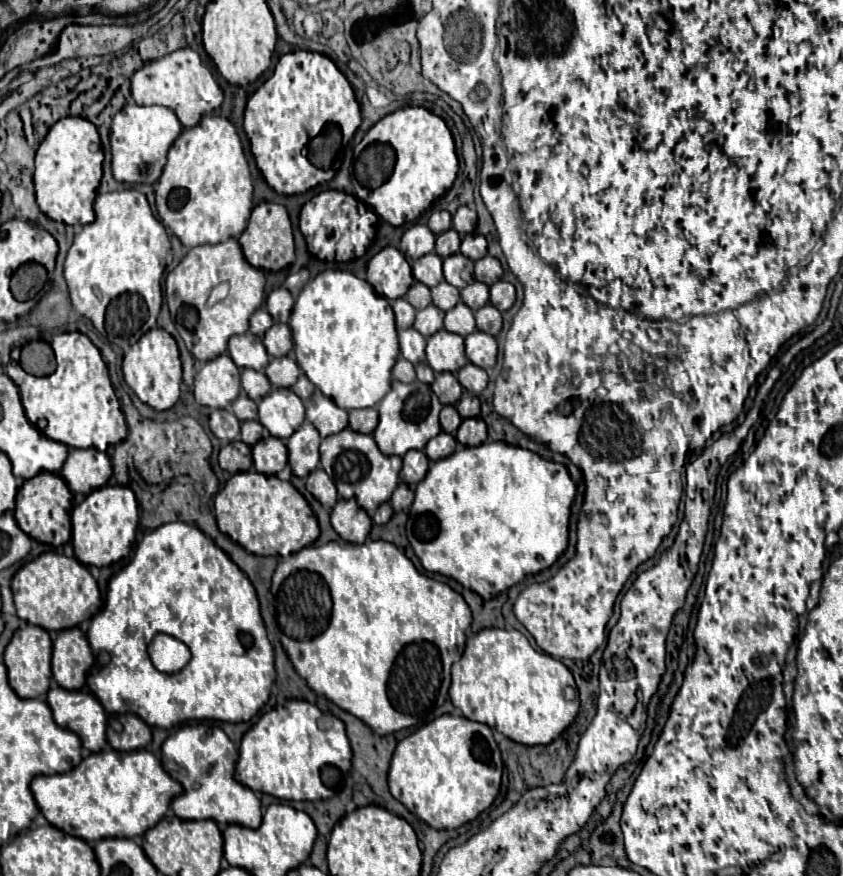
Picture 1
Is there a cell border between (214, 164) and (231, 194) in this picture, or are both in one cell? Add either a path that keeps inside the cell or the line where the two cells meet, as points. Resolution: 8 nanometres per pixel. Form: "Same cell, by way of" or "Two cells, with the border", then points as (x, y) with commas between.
Same cell, by way of (226, 174)

